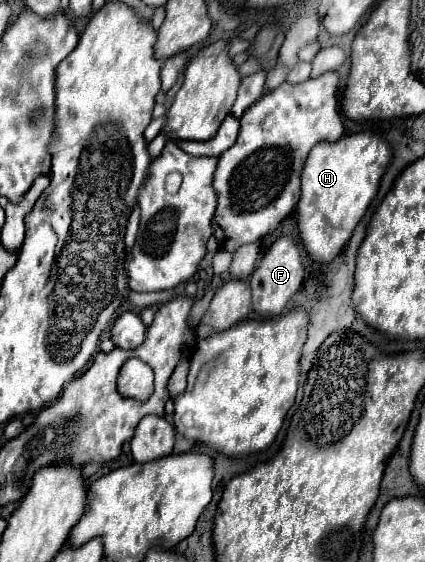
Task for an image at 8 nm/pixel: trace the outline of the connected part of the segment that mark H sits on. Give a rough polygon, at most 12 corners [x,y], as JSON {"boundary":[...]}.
{"boundary":[[369,131],[311,149],[295,211],[331,263],[377,195],[389,143]]}

